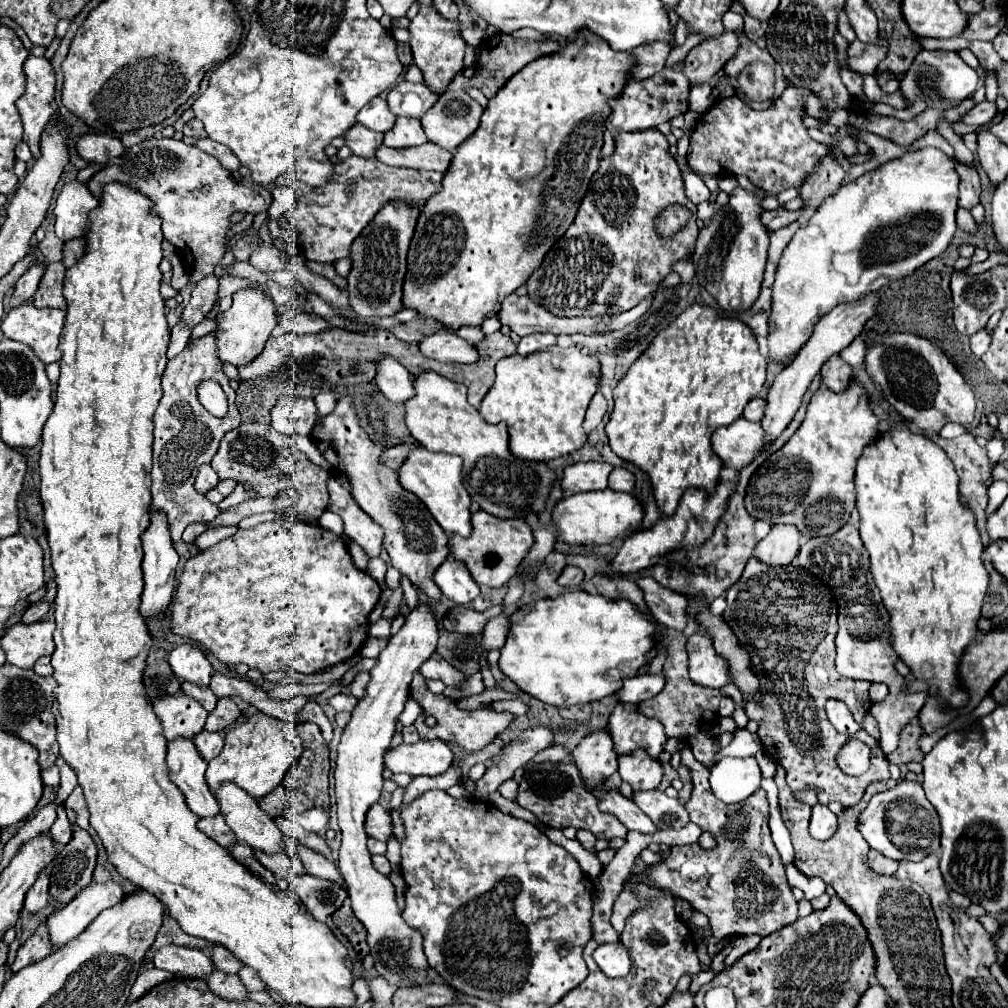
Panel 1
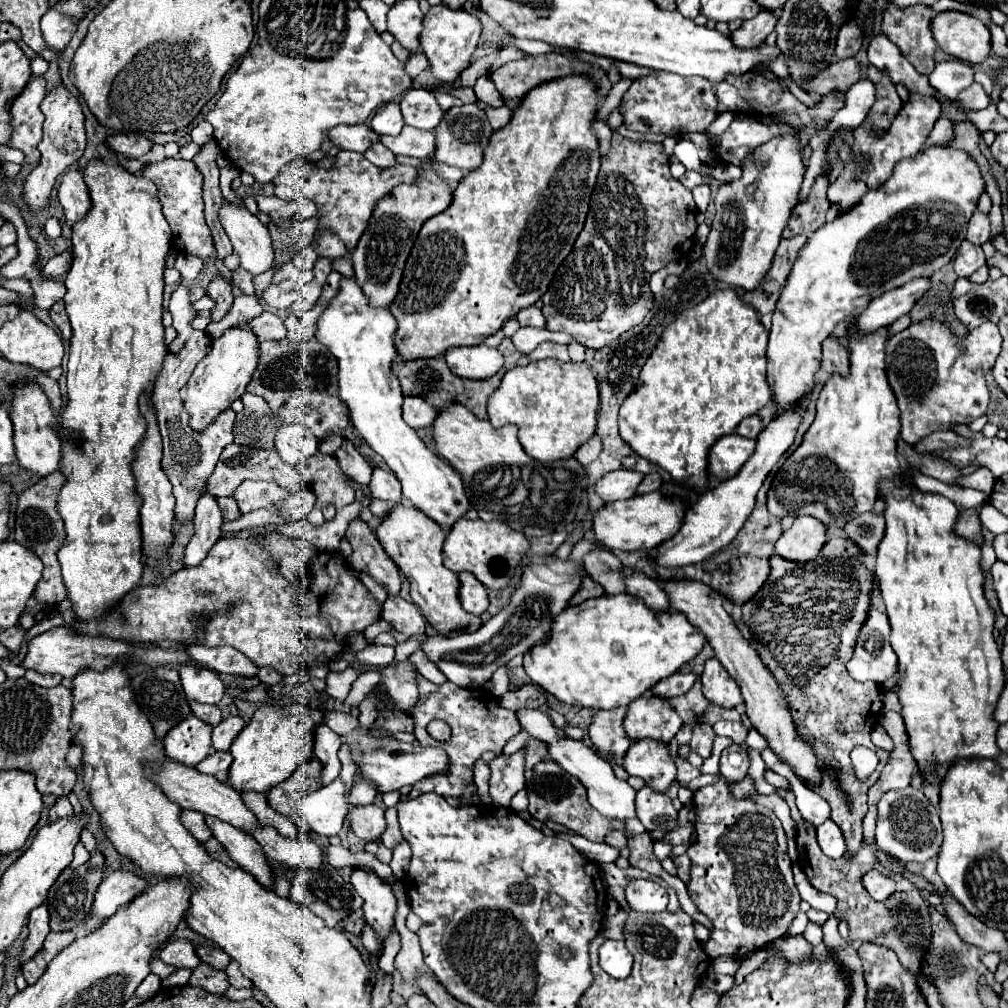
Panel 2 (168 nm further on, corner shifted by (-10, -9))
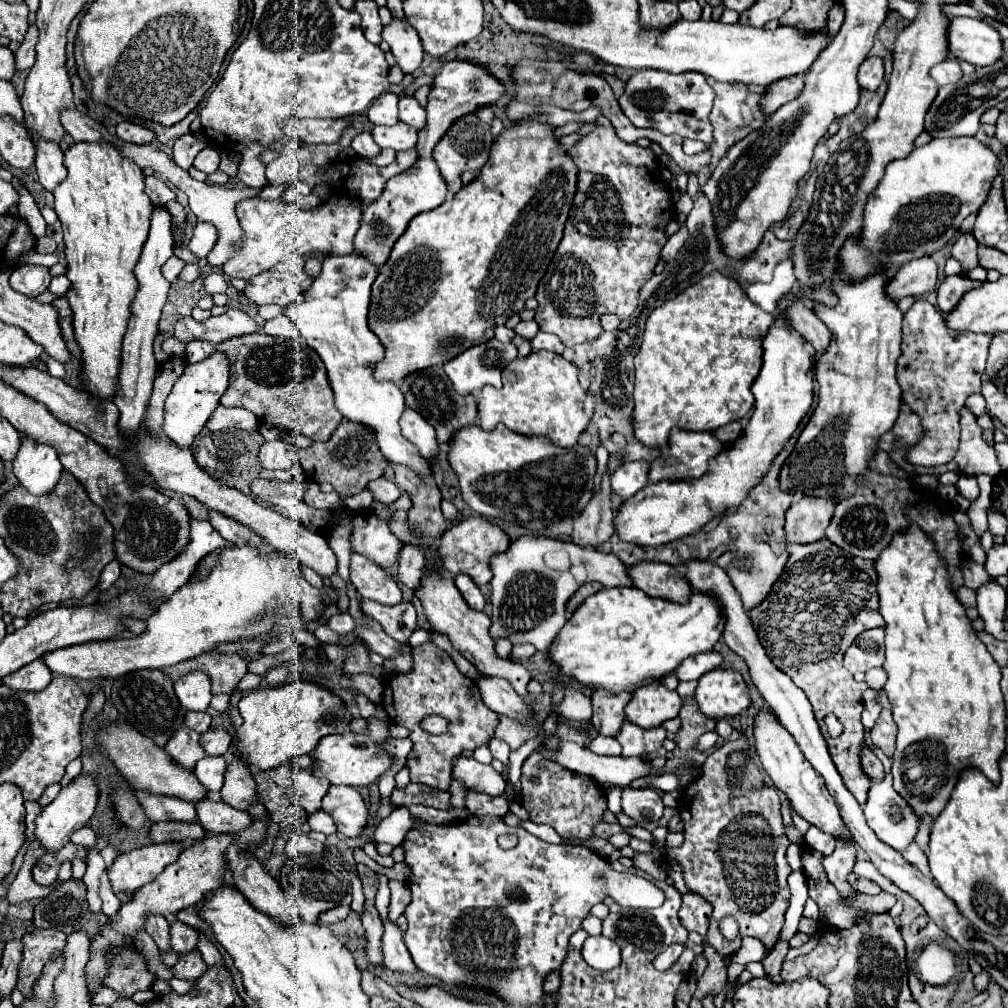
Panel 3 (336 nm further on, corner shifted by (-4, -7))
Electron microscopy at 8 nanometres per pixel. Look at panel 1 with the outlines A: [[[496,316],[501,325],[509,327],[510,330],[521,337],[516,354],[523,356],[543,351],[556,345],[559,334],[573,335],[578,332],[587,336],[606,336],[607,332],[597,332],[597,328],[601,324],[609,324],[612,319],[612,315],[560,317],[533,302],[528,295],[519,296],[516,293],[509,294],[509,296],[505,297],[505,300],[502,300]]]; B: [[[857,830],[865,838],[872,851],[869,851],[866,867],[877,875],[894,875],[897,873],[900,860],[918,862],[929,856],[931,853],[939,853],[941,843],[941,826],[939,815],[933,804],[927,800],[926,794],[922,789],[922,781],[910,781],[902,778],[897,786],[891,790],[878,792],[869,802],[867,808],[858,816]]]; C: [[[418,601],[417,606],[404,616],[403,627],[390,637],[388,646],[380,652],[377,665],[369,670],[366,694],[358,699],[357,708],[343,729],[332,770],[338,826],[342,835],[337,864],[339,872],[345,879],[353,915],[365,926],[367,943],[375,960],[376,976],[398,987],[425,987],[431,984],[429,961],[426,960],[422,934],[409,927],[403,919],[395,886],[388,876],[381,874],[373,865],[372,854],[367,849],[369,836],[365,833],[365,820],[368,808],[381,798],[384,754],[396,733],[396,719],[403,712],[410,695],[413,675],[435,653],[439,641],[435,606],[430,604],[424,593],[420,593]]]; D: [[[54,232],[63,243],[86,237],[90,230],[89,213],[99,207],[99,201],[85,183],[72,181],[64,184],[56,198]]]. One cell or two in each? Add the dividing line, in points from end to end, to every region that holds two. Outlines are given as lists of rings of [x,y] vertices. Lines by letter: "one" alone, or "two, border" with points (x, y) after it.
A: two, border (557, 335), (549, 332), (534, 332), (521, 337)
B: two, border (872, 851), (878, 851), (886, 857), (898, 861)
C: one
D: one

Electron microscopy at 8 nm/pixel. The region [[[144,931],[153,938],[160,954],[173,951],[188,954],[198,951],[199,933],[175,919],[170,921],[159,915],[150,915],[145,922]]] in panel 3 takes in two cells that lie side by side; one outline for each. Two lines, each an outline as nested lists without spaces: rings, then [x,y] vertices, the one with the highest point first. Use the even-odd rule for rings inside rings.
[[[150,915],[145,922],[145,930],[153,938],[160,954],[173,952],[172,947],[172,928],[168,918],[159,915]]]
[[[177,920],[171,921],[172,928],[172,947],[175,952],[180,954],[193,953],[198,951],[200,944],[199,933],[196,929],[186,926]]]

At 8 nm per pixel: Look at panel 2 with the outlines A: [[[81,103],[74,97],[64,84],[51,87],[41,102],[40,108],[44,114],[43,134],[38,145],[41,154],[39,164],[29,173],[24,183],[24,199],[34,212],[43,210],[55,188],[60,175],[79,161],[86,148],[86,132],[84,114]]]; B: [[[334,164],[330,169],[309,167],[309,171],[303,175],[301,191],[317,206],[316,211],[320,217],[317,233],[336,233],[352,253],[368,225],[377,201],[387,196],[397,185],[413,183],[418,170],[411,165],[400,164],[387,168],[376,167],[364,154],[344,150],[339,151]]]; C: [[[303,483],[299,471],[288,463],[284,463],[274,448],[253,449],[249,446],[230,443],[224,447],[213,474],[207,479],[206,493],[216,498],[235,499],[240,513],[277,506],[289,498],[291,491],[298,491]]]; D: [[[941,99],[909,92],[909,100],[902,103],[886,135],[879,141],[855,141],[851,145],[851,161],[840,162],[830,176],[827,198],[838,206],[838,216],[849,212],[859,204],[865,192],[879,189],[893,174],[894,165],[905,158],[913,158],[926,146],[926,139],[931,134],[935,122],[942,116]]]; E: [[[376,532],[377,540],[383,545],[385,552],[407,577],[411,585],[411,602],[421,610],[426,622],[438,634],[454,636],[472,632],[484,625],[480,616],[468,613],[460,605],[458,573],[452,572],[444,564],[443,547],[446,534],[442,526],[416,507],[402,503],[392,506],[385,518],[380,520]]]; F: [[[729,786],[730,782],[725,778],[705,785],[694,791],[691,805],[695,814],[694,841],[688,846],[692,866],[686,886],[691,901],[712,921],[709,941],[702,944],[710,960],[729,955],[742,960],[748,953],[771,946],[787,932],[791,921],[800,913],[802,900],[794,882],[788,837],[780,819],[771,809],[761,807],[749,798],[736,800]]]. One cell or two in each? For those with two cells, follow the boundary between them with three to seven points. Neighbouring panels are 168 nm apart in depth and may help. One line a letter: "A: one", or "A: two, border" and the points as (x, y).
A: one
B: one
C: two, border (290, 491), (273, 481), (248, 479), (234, 491), (232, 496)
D: one
E: one
F: one

